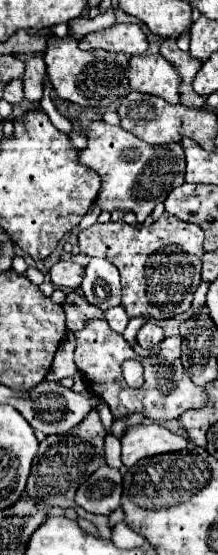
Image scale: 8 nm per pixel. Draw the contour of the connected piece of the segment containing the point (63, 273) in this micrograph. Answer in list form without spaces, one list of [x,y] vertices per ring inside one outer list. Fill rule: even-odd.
[[[59,261],[51,267],[51,281],[55,287],[61,287],[61,289],[77,289],[83,281],[83,275],[85,275],[85,269],[73,261]]]

